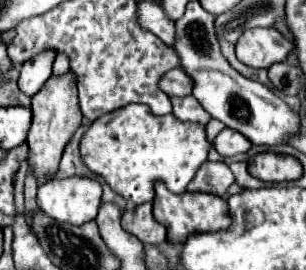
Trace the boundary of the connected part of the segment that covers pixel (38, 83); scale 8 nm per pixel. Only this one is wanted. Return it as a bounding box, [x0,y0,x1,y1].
[19,55,55,97]

